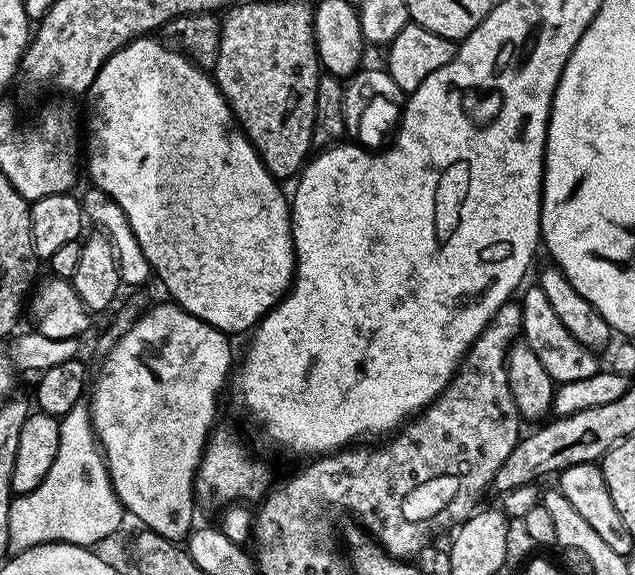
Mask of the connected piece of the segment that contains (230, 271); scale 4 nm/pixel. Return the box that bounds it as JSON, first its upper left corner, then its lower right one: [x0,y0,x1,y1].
[86,34,296,334]

